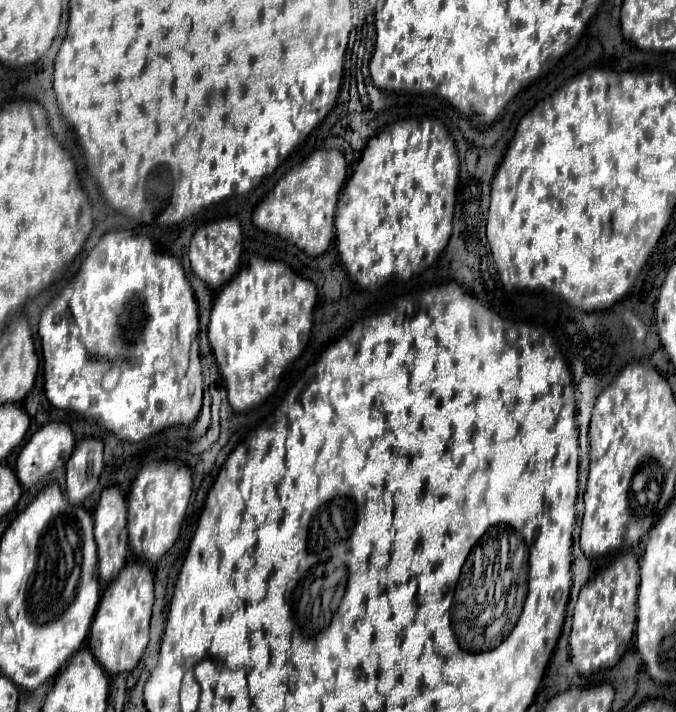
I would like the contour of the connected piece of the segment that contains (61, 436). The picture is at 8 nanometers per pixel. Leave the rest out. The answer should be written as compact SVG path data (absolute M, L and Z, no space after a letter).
M50 422L42 426L18 454L16 476L20 484L30 488L56 468L62 468L72 456L74 444L74 434L66 424Z

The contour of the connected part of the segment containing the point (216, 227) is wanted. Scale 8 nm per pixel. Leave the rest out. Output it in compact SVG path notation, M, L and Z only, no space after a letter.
M236 218L214 220L206 226L200 226L190 242L190 264L194 274L212 288L224 286L240 268L242 256L242 228Z

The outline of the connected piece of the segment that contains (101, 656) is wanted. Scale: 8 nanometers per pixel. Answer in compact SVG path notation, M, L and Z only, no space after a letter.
M132 558L124 566L124 570L116 576L116 580L104 590L88 640L92 654L110 676L130 672L138 666L150 640L152 602L154 602L154 574L148 564Z

